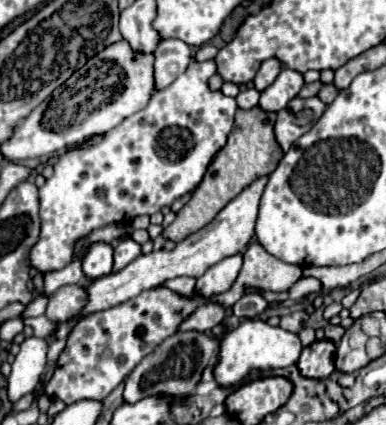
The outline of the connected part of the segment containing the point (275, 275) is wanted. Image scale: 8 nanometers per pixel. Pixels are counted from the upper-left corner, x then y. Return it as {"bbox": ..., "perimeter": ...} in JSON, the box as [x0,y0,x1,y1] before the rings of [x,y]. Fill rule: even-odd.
{"bbox":[212,241,302,309],"perimeter":[[[258,241],[250,243],[242,257],[244,263],[240,275],[236,277],[236,283],[232,283],[232,287],[224,291],[224,295],[212,295],[212,303],[224,309],[232,309],[232,305],[242,297],[244,287],[256,287],[280,293],[288,291],[302,277],[300,265],[282,263],[280,259],[266,253]]]}

